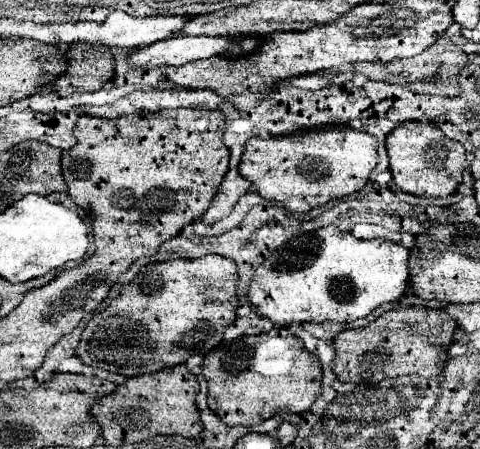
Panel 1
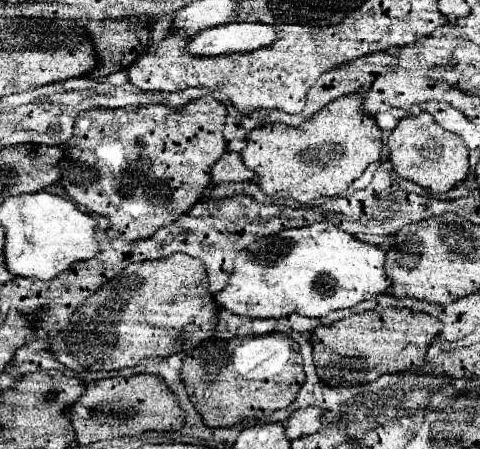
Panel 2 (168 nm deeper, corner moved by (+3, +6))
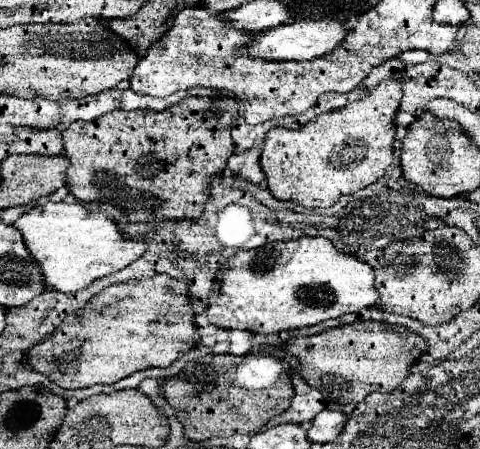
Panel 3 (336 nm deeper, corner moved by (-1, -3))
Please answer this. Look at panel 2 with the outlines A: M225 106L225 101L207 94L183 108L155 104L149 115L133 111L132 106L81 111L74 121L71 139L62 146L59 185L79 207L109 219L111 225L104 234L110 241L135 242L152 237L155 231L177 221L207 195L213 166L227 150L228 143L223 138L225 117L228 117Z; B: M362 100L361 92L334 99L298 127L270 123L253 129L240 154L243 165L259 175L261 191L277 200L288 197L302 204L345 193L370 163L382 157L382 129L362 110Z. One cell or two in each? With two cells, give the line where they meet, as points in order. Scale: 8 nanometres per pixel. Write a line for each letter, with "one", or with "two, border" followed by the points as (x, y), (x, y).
A: one
B: one

